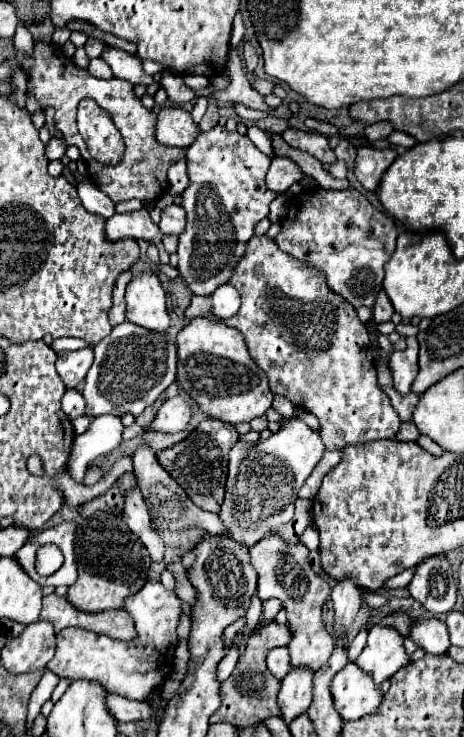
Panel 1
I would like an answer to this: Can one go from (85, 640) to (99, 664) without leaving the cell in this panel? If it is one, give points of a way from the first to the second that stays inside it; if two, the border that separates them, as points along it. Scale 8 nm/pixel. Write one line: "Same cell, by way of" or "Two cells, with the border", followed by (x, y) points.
Same cell, by way of (89, 653)

